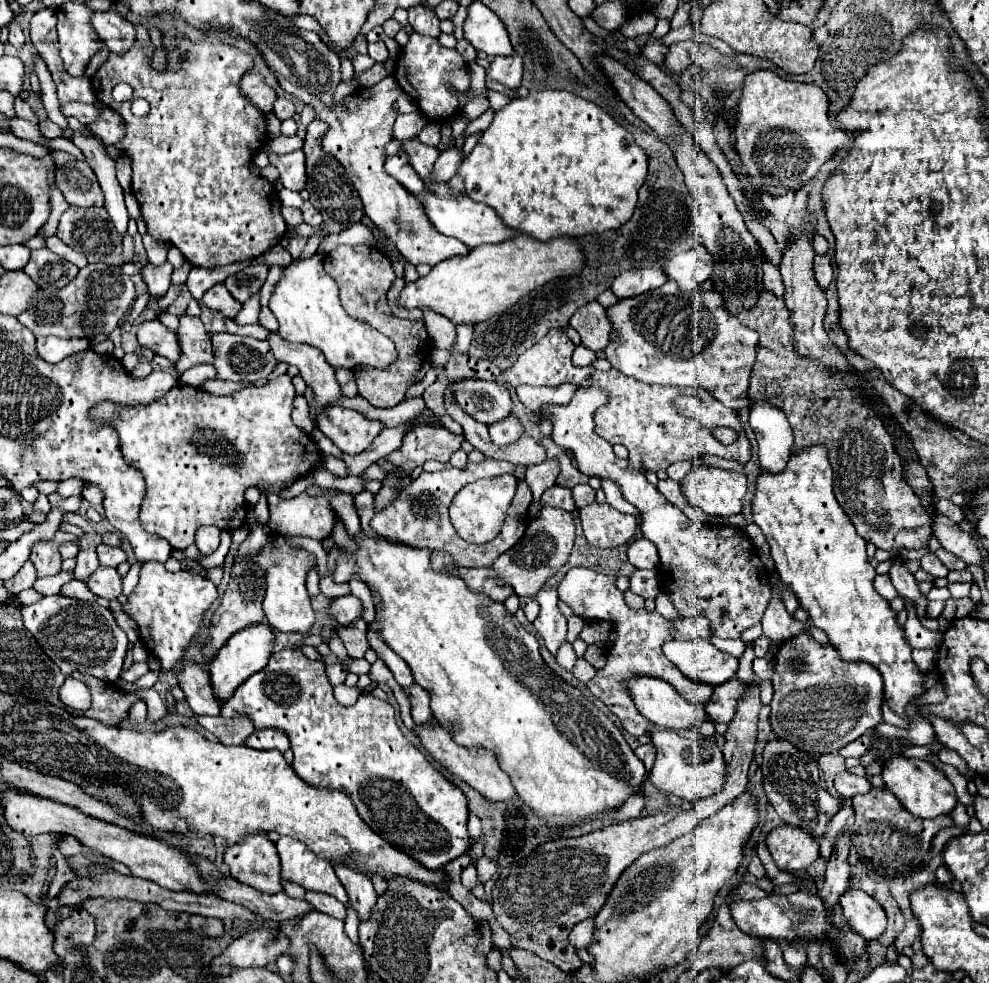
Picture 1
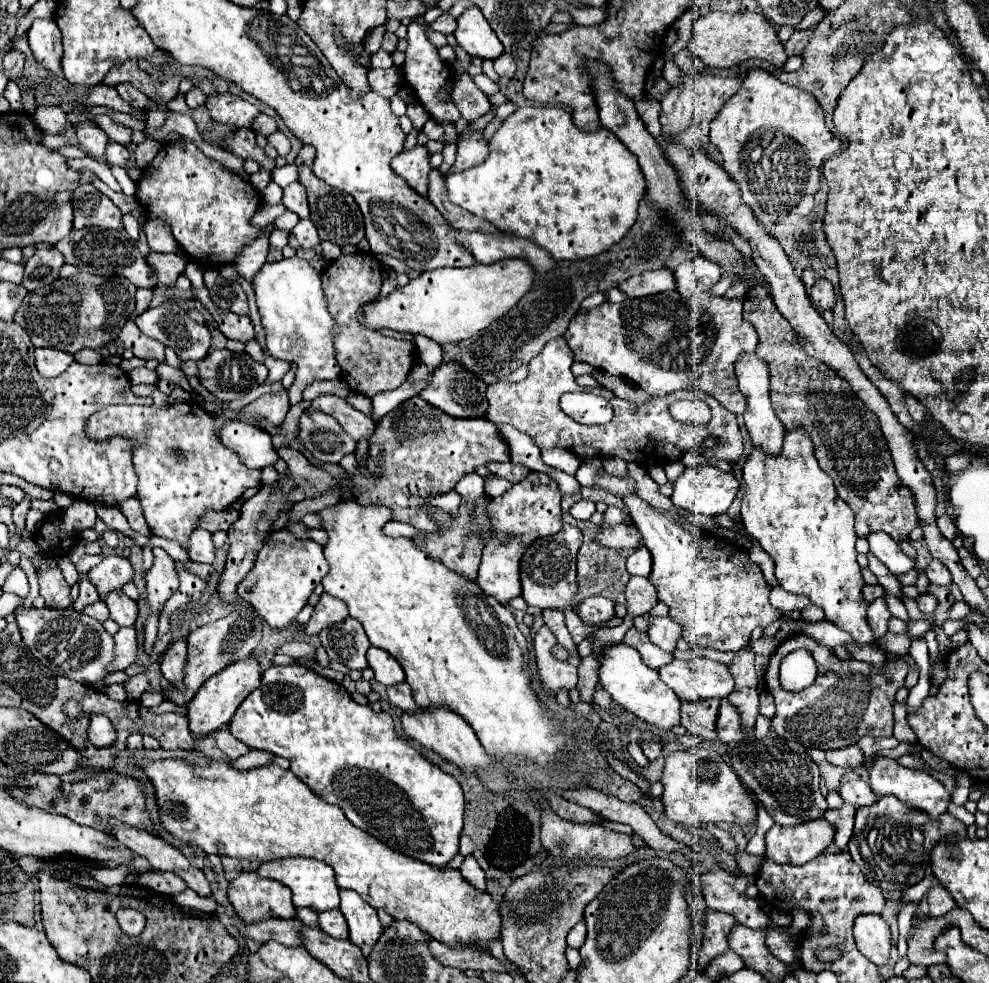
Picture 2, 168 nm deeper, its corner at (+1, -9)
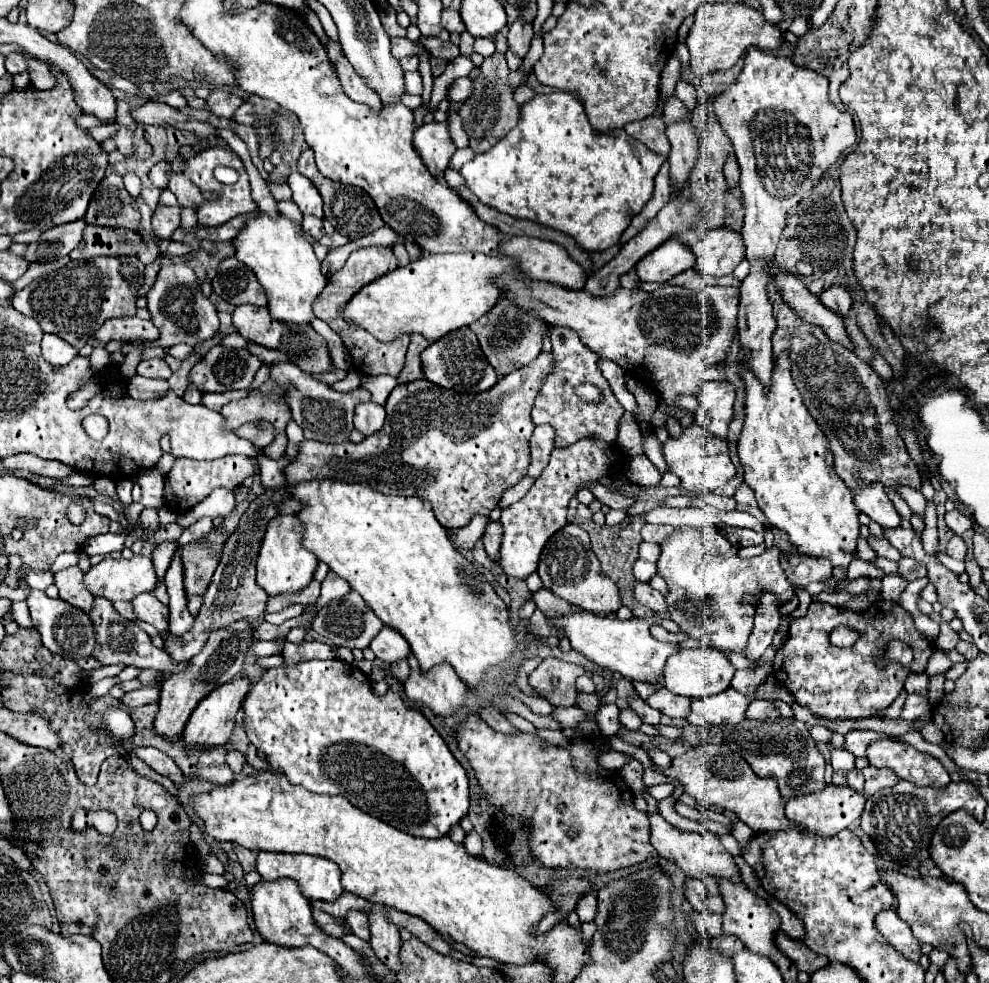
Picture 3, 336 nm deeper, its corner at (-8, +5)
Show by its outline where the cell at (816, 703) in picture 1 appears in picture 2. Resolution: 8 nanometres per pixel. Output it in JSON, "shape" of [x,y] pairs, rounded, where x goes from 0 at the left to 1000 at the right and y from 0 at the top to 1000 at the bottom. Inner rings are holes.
{"shape":[[[805,645],[793,651],[787,661],[779,667],[775,682],[775,700],[783,708],[785,726],[781,730],[781,743],[793,753],[815,755],[817,761],[849,763],[866,757],[872,749],[902,749],[904,730],[902,714],[914,690],[918,686],[916,671],[898,671],[898,680],[882,680],[866,671],[847,671],[839,659],[827,655],[815,645]],[[805,659],[813,659],[821,665],[827,678],[827,688],[821,698],[811,704],[795,704],[787,694],[787,678],[795,665]]]}

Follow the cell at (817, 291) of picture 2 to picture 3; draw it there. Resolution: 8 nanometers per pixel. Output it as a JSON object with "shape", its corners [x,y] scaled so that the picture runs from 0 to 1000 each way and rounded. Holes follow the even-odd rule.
{"shape":[[[850,291],[836,293],[828,303],[846,321],[856,321],[860,315],[860,301],[856,295],[850,295]]]}

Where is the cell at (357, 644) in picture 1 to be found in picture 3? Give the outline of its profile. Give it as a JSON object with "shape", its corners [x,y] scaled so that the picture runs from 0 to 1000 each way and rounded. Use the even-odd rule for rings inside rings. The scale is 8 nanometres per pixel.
{"shape":[[[353,600],[353,604],[349,604],[347,608],[335,610],[331,616],[327,616],[321,623],[321,627],[316,629],[314,639],[339,657],[349,657],[353,661],[357,661],[357,659],[367,661],[383,645],[383,641],[387,639],[387,633],[379,627],[379,623],[369,614],[369,610],[359,600]]]}

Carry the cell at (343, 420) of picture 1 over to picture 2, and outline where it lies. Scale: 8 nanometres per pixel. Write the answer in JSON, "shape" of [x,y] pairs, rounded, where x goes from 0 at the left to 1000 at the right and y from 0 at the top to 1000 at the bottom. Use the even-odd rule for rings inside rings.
{"shape":[[[307,419],[303,425],[303,446],[309,458],[328,470],[344,470],[348,464],[358,462],[360,448],[344,435],[344,431],[326,419]]]}

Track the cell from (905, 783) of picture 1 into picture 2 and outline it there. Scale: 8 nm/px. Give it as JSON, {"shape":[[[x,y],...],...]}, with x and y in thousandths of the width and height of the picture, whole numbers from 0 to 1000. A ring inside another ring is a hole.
{"shape":[[[888,771],[880,783],[880,802],[888,808],[888,810],[906,810],[910,816],[914,816],[920,822],[926,822],[930,826],[936,826],[942,834],[946,834],[950,828],[954,828],[959,824],[961,818],[961,806],[954,802],[954,798],[940,789],[934,783],[926,783],[926,781],[914,781],[910,779],[906,773],[900,771]]]}

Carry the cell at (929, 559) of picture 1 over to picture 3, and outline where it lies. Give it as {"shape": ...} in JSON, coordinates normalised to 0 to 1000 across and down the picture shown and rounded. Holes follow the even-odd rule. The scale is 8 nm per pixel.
{"shape":[[[964,545],[958,553],[958,560],[956,560],[962,568],[966,570],[976,570],[976,564],[978,564],[978,553],[972,545]]]}

